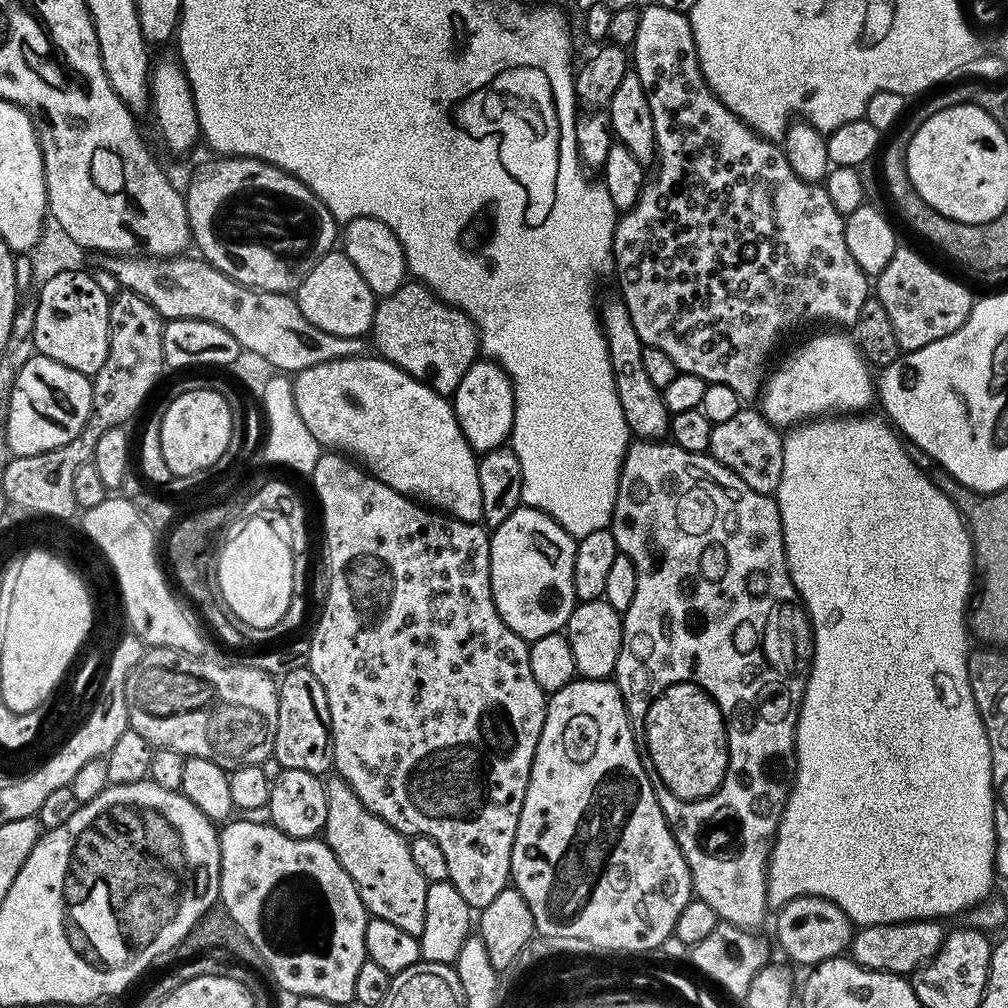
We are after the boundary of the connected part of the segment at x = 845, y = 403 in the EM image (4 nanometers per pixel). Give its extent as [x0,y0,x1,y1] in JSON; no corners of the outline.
[758,330,877,430]

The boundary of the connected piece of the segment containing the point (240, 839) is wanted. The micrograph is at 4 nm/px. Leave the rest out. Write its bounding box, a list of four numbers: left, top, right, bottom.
[219,818,370,1006]

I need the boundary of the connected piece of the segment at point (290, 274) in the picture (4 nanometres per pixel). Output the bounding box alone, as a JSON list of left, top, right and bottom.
[184,156,338,294]

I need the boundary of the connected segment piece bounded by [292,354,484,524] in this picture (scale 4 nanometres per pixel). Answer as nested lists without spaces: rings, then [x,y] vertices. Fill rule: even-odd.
[[[365,354],[355,356],[354,358],[342,358],[334,362],[322,362],[318,366],[310,366],[306,370],[295,373],[292,380],[292,389],[294,390],[294,402],[302,422],[306,422],[306,430],[314,434],[314,438],[325,449],[335,450],[340,454],[347,454],[362,462],[363,467],[377,480],[381,480],[386,486],[390,486],[396,492],[402,493],[403,496],[410,496],[433,509],[439,510],[447,515],[453,516],[455,520],[479,524],[483,521],[482,514],[482,490],[478,486],[478,459],[477,453],[472,451],[472,447],[466,442],[462,430],[456,421],[456,412],[452,409],[449,397],[439,396],[430,386],[418,382],[410,374],[406,374],[398,366],[394,366],[389,360],[380,359],[376,354]]]

